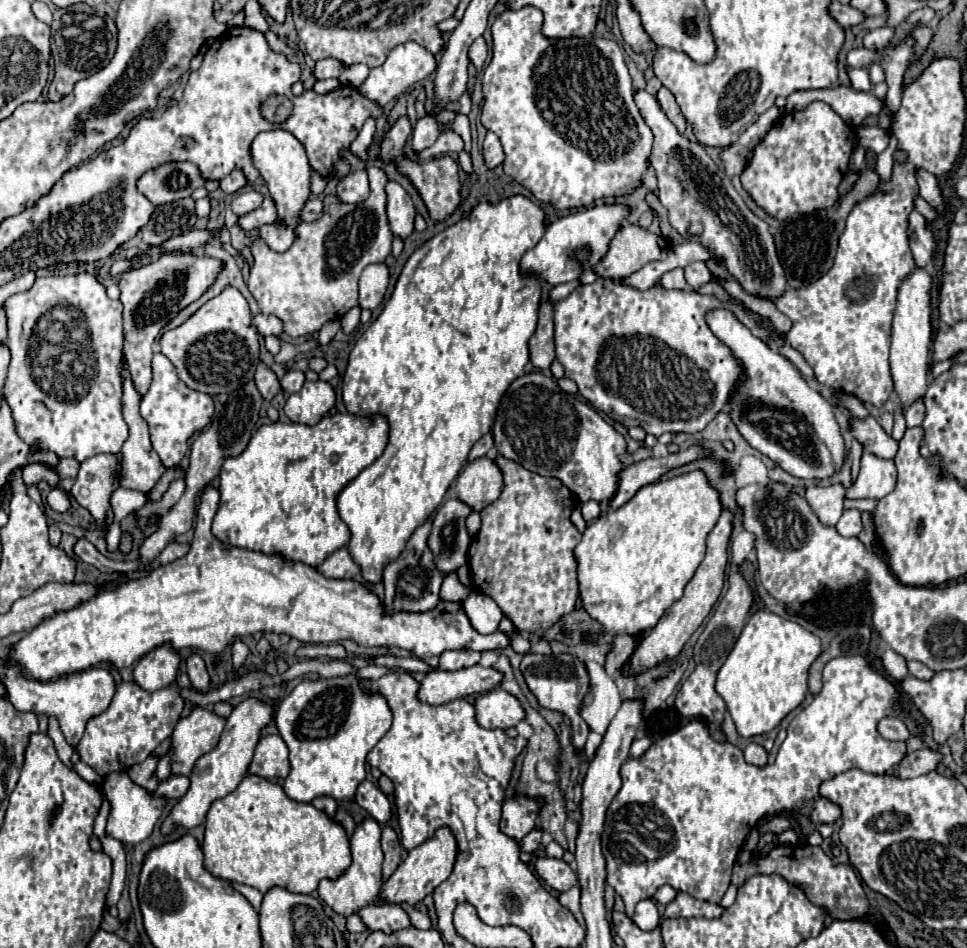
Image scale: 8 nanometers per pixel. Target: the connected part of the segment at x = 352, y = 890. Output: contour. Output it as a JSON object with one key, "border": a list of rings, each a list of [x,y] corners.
{"border":[[[368,818],[364,820],[356,832],[350,838],[350,850],[352,850],[352,864],[350,868],[336,880],[322,880],[318,884],[318,894],[320,898],[340,916],[348,918],[354,912],[366,908],[370,902],[376,900],[380,886],[382,886],[382,860],[384,854],[380,850],[380,826]]]}

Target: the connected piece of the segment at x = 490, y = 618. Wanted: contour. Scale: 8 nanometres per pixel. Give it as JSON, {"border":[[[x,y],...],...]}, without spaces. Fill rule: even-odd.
{"border":[[[470,590],[462,608],[464,608],[470,624],[480,634],[490,634],[490,632],[498,630],[498,624],[502,620],[502,610],[490,596],[486,596],[478,590]]]}

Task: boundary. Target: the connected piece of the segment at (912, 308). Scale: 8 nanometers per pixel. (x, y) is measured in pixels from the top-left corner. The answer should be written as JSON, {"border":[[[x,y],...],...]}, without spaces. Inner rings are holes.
{"border":[[[916,268],[898,290],[898,306],[892,324],[892,348],[890,348],[890,370],[894,388],[900,394],[900,404],[908,408],[916,398],[924,396],[928,388],[928,350],[930,350],[930,288],[932,280],[926,270]]]}

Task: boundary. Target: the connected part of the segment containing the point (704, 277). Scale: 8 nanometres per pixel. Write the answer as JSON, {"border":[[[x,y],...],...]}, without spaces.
{"border":[[[700,262],[700,264],[690,264],[686,270],[686,282],[692,286],[692,290],[698,290],[704,282],[708,282],[712,278],[712,274],[708,272],[706,264]]]}

